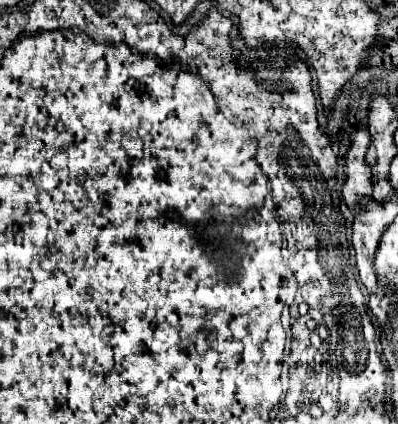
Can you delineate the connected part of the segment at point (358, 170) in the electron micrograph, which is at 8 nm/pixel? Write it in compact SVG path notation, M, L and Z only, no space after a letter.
M354 130L350 134L342 196L352 212L354 212L354 204L358 204L358 196L370 196L370 168L366 168L366 162L364 162L368 144L370 144L370 136L366 130Z

